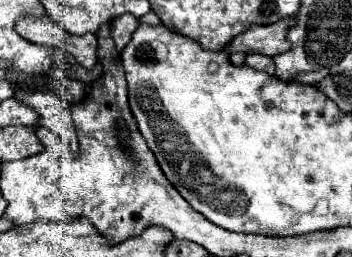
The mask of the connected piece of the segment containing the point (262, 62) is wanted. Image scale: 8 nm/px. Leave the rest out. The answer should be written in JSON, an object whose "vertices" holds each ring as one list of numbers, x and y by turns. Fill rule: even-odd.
{"vertices":[[252,53,246,57,246,65,256,69,256,71,266,71,268,75,274,75,276,67,274,67,274,61,270,57,264,57,264,55,258,55,258,53]]}

